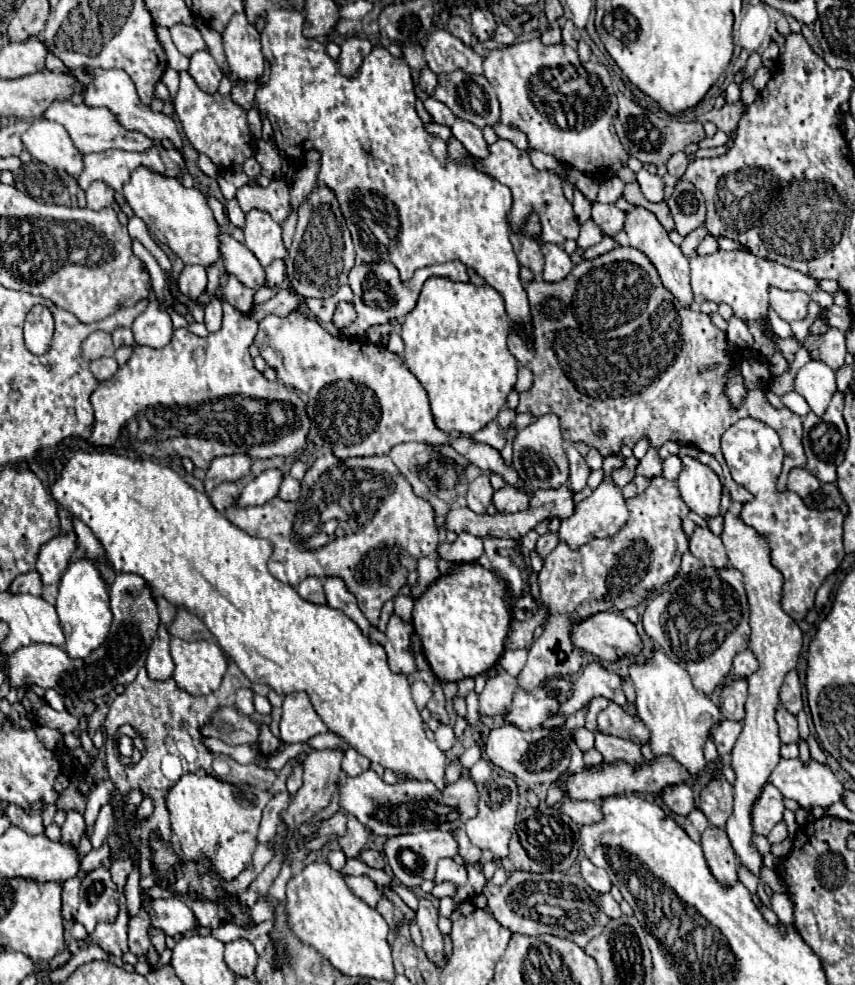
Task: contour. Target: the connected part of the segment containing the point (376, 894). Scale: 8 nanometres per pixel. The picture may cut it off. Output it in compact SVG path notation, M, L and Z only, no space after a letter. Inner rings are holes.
M358 875L358 877L346 877L346 885L350 891L360 897L364 903L376 909L378 901L384 897L384 893L378 889L378 885L368 877L368 875Z

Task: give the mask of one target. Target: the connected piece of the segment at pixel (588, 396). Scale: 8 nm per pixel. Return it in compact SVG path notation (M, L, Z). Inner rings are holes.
M616 247L612 249L610 253L604 253L596 259L582 259L578 265L574 265L574 269L570 271L570 275L562 281L556 281L556 283L548 283L548 281L530 281L526 285L526 293L528 293L528 301L530 301L530 313L532 313L532 321L528 325L524 325L522 329L512 329L510 331L510 337L508 337L508 349L512 351L512 355L526 367L532 371L534 375L534 381L532 381L532 387L524 393L520 393L520 403L516 407L516 413L532 413L536 417L542 417L546 413L554 413L560 417L560 425L562 425L562 435L566 441L584 441L588 443L590 447L598 449L600 455L618 455L620 453L620 445L628 445L628 447L634 447L634 443L638 439L648 439L652 447L660 449L666 441L676 441L680 445L694 445L696 449L700 451L706 451L706 453L712 453L716 457L716 461L722 465L724 469L724 485L730 493L730 499L734 503L746 503L746 501L752 501L752 493L746 491L744 487L740 487L732 475L730 475L730 469L722 457L722 451L720 451L720 437L724 435L724 431L734 425L738 419L742 417L752 417L752 419L758 419L766 425L770 425L778 435L780 435L780 441L782 441L782 447L784 447L784 461L782 466L782 472L779 476L778 483L776 483L776 489L778 491L787 490L787 478L788 471L792 467L804 467L806 465L806 457L804 457L804 449L802 449L802 419L792 413L790 409L774 409L768 401L766 401L766 391L768 391L768 383L772 379L772 373L770 373L770 367L768 363L762 363L756 355L750 353L740 353L740 351L730 351L730 345L726 341L726 333L722 329L718 329L710 317L698 309L692 309L692 307L682 307L678 303L678 299L662 285L660 277L658 277L658 271L656 267L650 263L650 259L634 249L634 247ZM526 337L532 339L532 347L526 343ZM736 365L742 373L742 379L744 379L744 387L746 387L746 397L744 401L738 405L738 407L732 407L730 405L730 399L726 395L726 379L728 379L728 369ZM600 427L606 429L604 435L600 435Z

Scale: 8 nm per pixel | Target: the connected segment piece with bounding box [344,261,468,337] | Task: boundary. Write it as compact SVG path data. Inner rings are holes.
M358 261L352 269L352 273L348 275L348 279L350 279L350 287L354 291L354 307L360 313L360 331L344 331L344 335L364 337L364 331L372 325L388 323L392 317L402 319L406 313L410 313L414 309L424 281L432 275L444 275L444 277L450 277L454 281L468 281L468 267L462 261L448 261L442 265L432 265L432 267L420 269L420 271L416 271L416 275L408 283L402 283L398 277L398 269L394 265L388 265L388 263L360 265L360 261Z

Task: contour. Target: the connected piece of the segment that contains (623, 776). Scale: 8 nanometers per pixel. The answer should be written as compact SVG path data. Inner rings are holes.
M662 755L662 757L654 757L652 761L646 761L642 765L630 765L626 761L616 761L616 763L602 761L600 765L584 767L578 773L570 773L560 783L560 789L570 799L598 801L600 797L610 797L610 795L618 795L618 793L646 793L646 795L652 793L652 795L660 795L664 787L680 785L680 783L694 785L694 777L678 761L674 761L670 755Z

